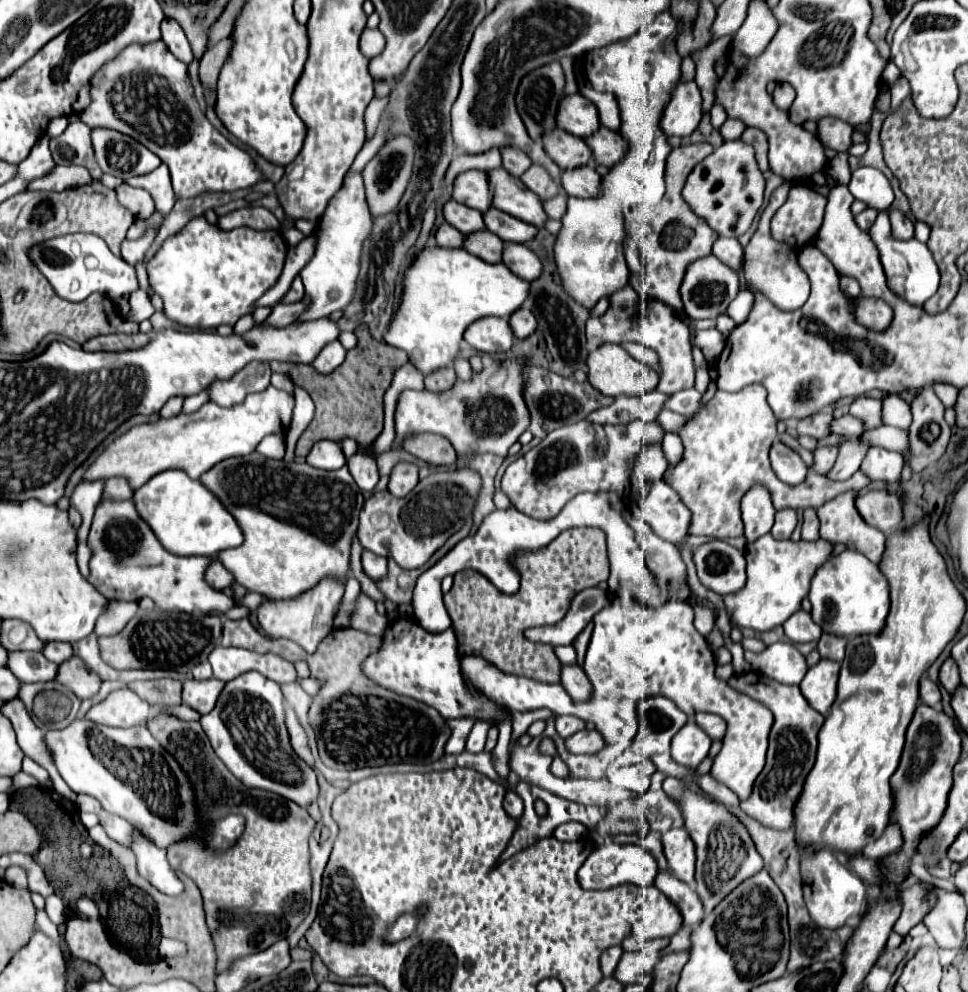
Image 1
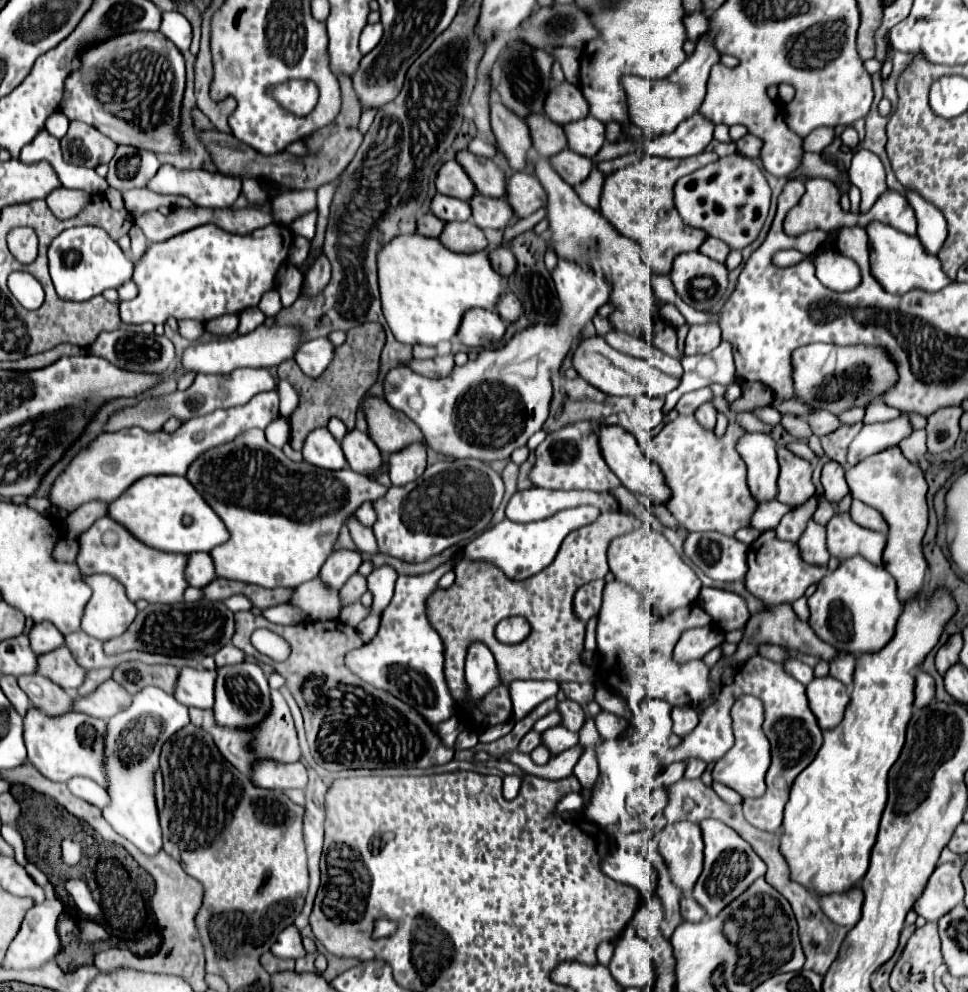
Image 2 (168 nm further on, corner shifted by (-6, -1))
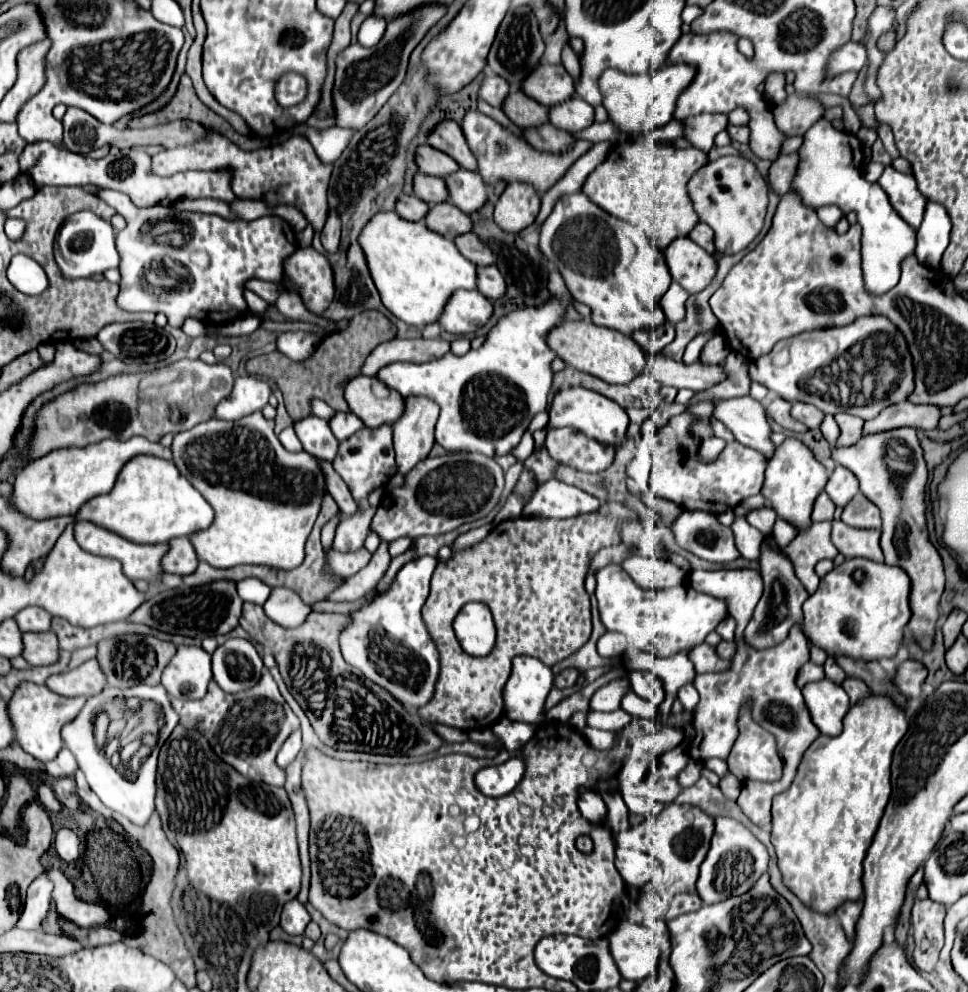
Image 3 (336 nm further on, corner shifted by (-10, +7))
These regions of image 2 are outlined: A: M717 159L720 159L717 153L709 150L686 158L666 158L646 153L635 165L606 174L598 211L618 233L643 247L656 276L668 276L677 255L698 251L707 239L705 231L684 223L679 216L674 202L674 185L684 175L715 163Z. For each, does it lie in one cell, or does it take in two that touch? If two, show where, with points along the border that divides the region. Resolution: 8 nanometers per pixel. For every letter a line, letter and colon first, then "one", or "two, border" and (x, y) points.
A: one

